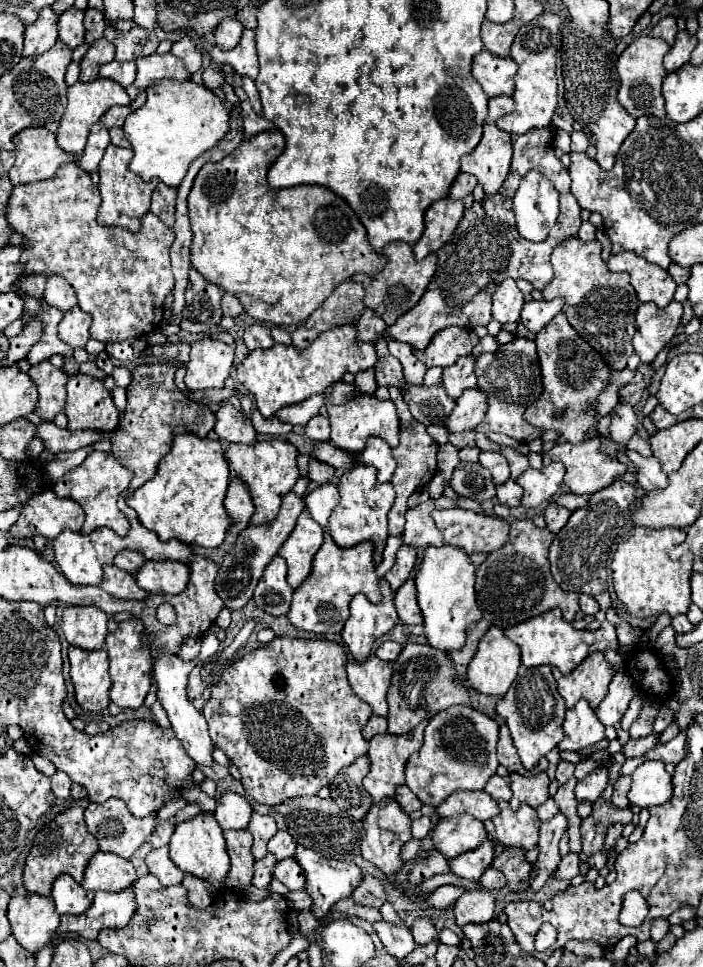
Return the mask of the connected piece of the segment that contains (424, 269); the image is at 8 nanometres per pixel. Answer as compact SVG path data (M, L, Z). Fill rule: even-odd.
M402 240L386 244L382 254L386 254L388 262L380 274L376 274L376 276L354 274L352 280L364 284L364 288L366 288L364 304L368 308L372 308L376 314L380 314L388 326L392 326L396 322L396 318L402 316L406 310L410 310L426 292L426 286L428 286L428 282L436 270L436 254L428 254L422 262L418 262L412 254L410 244L406 244Z

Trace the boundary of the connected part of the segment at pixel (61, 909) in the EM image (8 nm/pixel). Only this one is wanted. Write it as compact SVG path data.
M60 874L52 886L52 898L58 914L82 914L90 908L94 892L84 890L70 874Z

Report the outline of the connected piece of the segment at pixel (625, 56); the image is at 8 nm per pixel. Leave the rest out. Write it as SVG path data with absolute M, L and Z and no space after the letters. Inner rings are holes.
M640 36L620 54L620 58L618 58L618 76L620 76L618 100L634 118L640 118L644 114L650 114L656 118L666 118L666 108L664 108L664 98L660 94L660 86L666 76L662 60L668 54L668 50L670 50L670 46L658 38Z

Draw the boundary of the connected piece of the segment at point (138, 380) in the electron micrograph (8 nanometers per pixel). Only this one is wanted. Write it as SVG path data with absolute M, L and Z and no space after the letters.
M140 364L132 372L132 384L126 388L128 406L120 418L120 430L114 432L114 458L134 472L130 482L130 490L136 490L146 480L156 474L158 462L172 446L172 428L186 426L192 434L206 438L206 434L214 428L216 416L210 412L208 406L200 402L186 400L186 396L174 384L176 364Z

